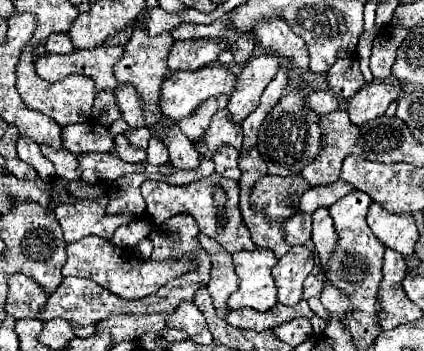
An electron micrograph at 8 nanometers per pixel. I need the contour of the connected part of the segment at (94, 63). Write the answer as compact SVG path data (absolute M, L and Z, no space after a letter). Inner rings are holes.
M96 47L88 51L76 51L70 55L44 55L36 61L36 73L50 81L62 81L68 75L86 75L92 77L98 91L108 87L120 87L112 77L114 65L124 55L122 47ZM114 83L114 85L112 85Z

